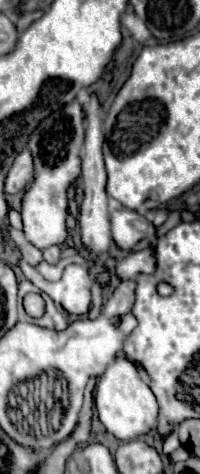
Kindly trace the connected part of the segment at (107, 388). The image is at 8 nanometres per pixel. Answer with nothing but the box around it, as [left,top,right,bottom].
[94,358,158,440]

